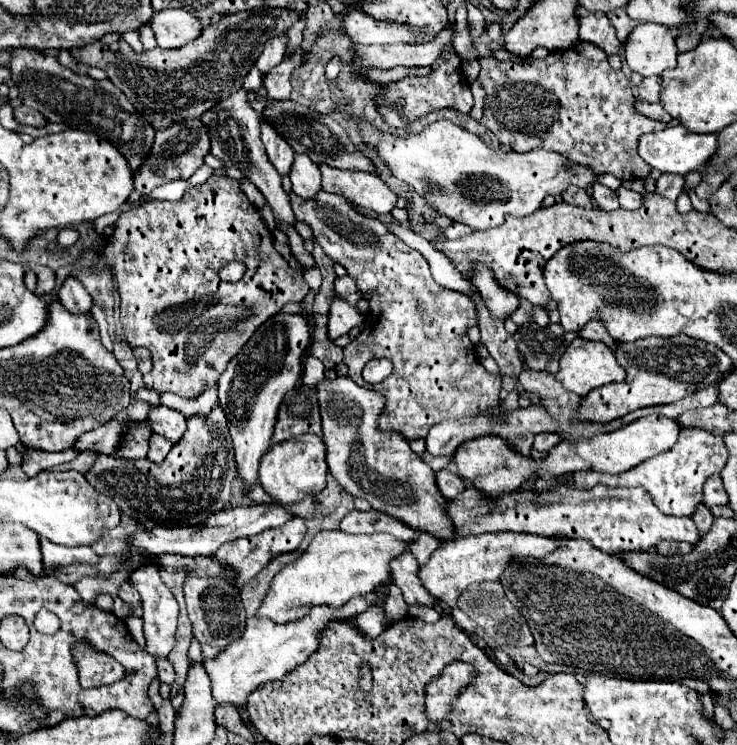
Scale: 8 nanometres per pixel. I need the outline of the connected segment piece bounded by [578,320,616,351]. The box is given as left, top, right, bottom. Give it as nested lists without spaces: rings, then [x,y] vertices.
[[[589,321],[581,330],[578,335],[587,340],[604,343],[612,351],[615,350],[616,341],[611,338],[605,326],[599,321]]]

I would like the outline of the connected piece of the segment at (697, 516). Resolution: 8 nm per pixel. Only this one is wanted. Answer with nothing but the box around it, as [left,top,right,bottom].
[691,504,713,536]

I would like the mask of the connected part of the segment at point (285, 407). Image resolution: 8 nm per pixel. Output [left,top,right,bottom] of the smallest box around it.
[271,382,321,442]

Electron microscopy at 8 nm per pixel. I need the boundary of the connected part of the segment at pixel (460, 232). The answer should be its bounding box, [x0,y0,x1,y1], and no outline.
[445,222,473,240]

